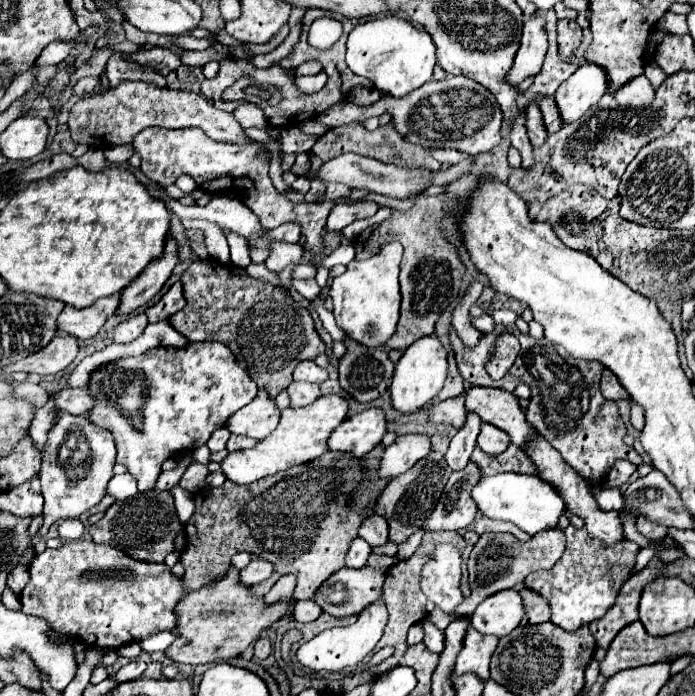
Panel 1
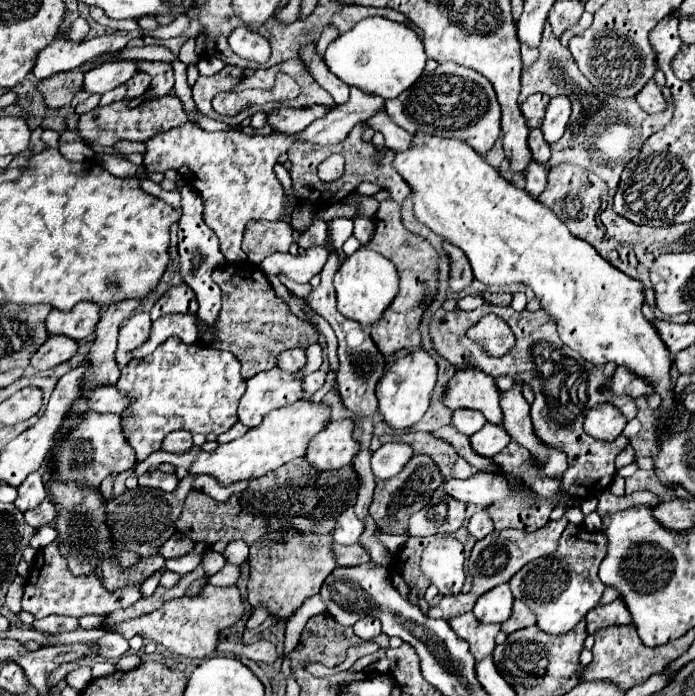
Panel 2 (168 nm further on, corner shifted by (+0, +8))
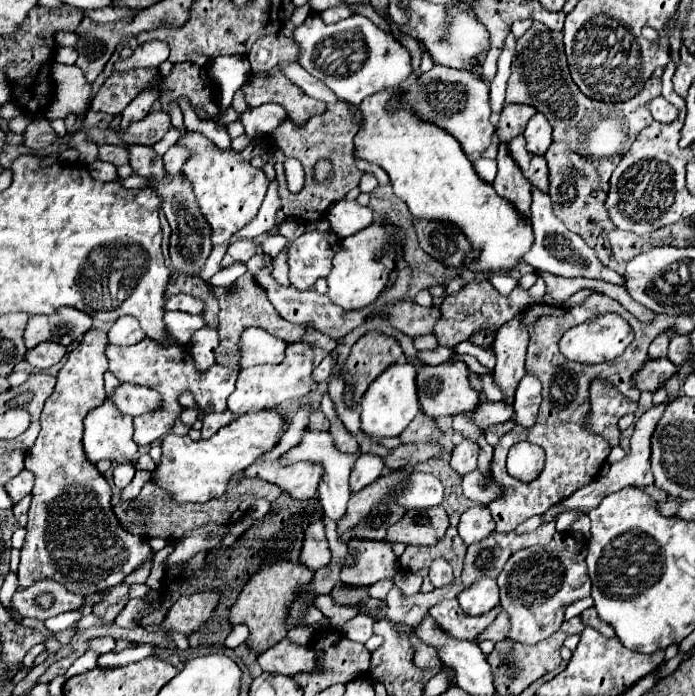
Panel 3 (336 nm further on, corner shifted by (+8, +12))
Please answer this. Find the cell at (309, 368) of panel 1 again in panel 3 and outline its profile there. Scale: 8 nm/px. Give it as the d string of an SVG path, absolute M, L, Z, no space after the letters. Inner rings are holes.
M247 328L241 336L241 366L281 364L285 358L287 342L263 332L261 328Z

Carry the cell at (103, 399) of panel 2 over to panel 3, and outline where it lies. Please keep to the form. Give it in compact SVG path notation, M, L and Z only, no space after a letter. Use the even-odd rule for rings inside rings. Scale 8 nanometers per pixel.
M119 384L109 400L119 408L121 414L129 416L141 416L159 406L159 394L155 390L135 384Z

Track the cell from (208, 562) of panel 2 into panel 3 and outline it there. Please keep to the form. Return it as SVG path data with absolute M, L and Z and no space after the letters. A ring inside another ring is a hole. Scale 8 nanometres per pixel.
M87 330L79 346L67 356L65 366L57 374L55 390L47 398L45 408L41 412L39 438L25 456L25 468L35 474L35 484L31 492L33 500L29 506L27 538L21 548L21 564L17 570L19 588L27 588L27 584L33 584L43 576L49 576L61 582L67 590L89 596L93 592L101 592L109 586L123 582L125 576L135 570L135 566L155 556L147 540L129 534L119 526L119 520L111 510L111 488L105 476L99 474L99 470L93 464L87 464L87 460L83 460L83 446L81 446L83 418L91 408L97 408L107 398L107 392L103 388L103 374L109 368L105 348L107 348L107 332Z

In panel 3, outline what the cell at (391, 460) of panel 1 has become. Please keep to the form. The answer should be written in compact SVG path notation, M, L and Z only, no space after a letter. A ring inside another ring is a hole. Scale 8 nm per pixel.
M361 454L359 460L355 462L353 470L351 470L351 478L349 478L349 484L351 484L351 490L353 492L359 492L361 488L369 486L371 482L375 482L385 470L385 460L383 456L377 456L377 454Z

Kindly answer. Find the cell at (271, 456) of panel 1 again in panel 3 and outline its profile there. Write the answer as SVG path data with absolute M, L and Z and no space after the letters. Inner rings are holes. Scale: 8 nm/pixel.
M263 410L247 416L237 416L227 428L221 428L207 440L195 442L189 436L167 434L161 446L163 458L157 464L153 480L161 488L171 492L177 502L207 502L219 498L233 474L245 470L277 446L285 424L287 420L279 412Z

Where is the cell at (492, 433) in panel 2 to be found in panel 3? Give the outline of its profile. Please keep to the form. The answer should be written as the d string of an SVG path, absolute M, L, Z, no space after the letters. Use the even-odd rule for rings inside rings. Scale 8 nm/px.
M463 438L463 442L453 448L449 464L461 476L463 472L471 472L477 468L477 454L479 454L479 444L471 438Z

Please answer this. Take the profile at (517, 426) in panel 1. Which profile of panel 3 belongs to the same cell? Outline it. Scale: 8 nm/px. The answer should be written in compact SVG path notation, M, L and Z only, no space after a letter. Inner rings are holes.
M447 360L439 366L425 366L417 372L417 390L421 410L431 418L455 416L461 412L471 412L479 406L479 392L469 382L469 368L463 360Z

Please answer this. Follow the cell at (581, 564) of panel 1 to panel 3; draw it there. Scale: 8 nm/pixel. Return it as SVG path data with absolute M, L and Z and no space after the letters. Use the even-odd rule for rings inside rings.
M557 532L549 544L519 550L507 560L497 582L501 588L501 608L511 616L509 640L537 644L561 628L565 608L591 594L591 578L587 574L585 556L585 540L577 540L569 532Z

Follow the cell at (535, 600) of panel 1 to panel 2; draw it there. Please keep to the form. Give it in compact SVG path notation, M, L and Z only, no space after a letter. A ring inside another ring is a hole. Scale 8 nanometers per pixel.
M515 600L513 602L513 612L511 612L511 618L501 626L501 630L505 634L511 634L515 630L521 630L521 628L527 628L527 626L533 626L535 624L535 614L523 604L523 600Z

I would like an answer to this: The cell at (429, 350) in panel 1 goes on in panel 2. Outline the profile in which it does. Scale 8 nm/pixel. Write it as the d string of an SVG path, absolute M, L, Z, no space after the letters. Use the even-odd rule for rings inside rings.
M417 350L405 358L395 360L393 366L389 366L385 376L377 384L377 400L383 420L393 430L407 430L415 426L429 408L435 382L437 382L437 364L425 350Z

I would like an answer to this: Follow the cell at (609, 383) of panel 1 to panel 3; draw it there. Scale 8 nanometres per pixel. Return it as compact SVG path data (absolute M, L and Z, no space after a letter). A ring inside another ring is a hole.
M667 358L647 360L647 362L643 364L643 368L639 368L639 370L631 376L631 382L633 382L635 388L639 388L641 392L645 392L645 390L655 392L659 386L663 386L663 380L667 380L667 376L671 376L671 372L675 372L675 364L669 362Z

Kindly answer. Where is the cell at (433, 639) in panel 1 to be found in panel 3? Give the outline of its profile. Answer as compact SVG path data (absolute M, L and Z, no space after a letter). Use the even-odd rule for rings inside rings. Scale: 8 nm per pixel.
M399 572L399 574L395 576L395 586L397 586L405 596L417 594L419 588L421 588L421 582L423 582L421 576L409 574L409 572Z

